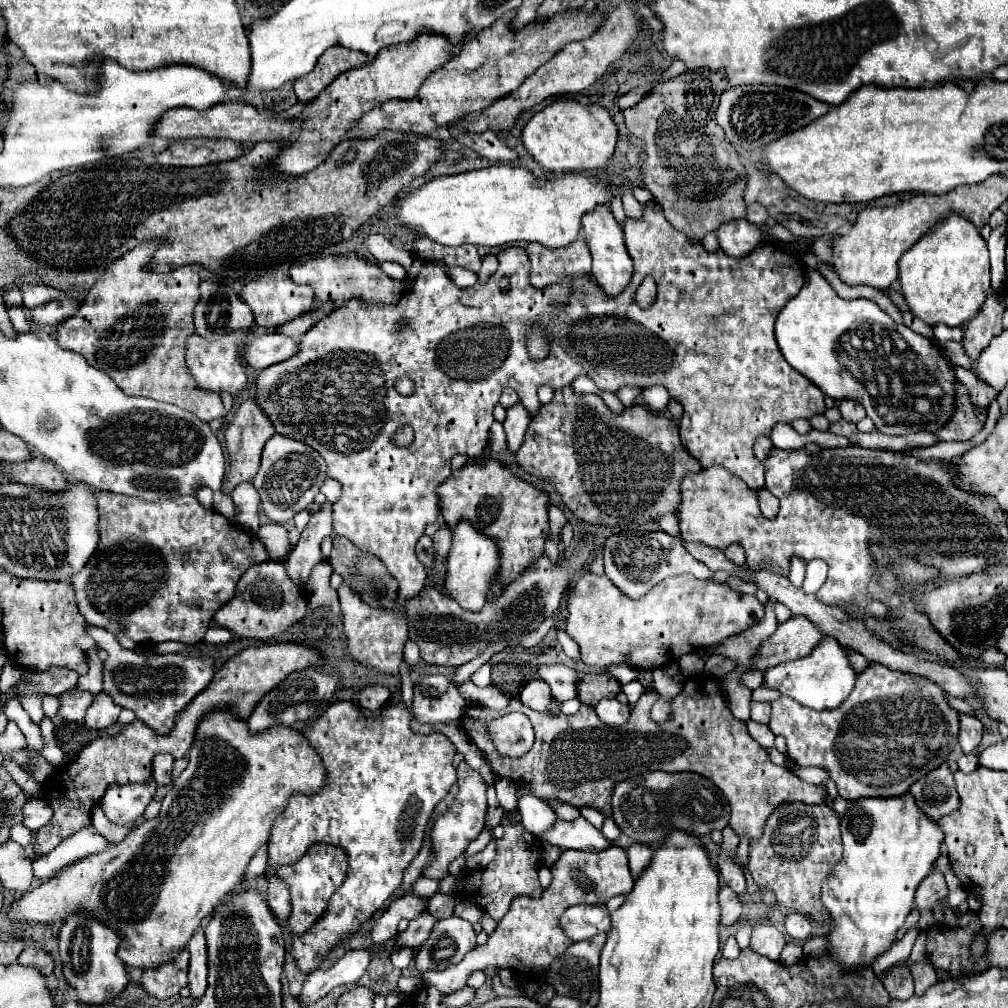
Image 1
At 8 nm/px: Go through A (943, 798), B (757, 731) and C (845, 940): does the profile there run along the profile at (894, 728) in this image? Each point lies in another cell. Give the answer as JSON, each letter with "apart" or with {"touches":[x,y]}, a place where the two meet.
{"A":{"touches":[926,773]},"B":{"touches":[771,730]},"C":{"touches":[879,796]}}

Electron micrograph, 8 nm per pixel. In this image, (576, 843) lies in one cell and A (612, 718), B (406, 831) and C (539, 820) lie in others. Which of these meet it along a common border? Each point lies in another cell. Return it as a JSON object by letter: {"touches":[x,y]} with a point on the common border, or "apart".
{"A":"apart","B":"apart","C":{"touches":[549,828]}}

